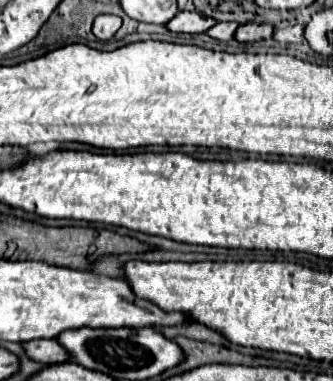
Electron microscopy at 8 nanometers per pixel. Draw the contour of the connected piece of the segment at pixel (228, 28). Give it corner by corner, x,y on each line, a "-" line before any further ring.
218,22
206,34
212,36
212,38
216,38
216,40
224,40
226,42
226,40
230,40
234,36
234,32
236,32
238,26
240,26
238,22

